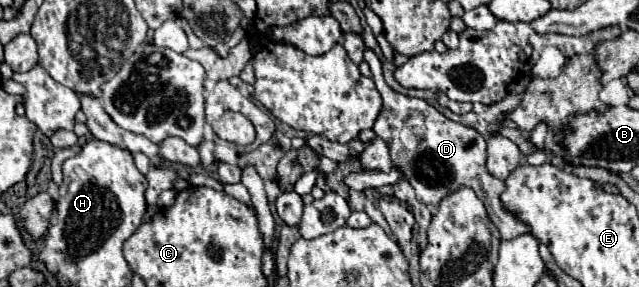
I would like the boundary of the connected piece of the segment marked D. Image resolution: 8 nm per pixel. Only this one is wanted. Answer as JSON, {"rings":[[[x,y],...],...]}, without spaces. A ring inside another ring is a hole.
{"rings":[[[365,49],[365,61],[369,63],[377,91],[383,97],[383,111],[377,123],[373,125],[373,131],[387,143],[393,165],[403,169],[403,175],[415,189],[417,199],[423,201],[425,205],[439,205],[441,197],[449,193],[449,189],[455,189],[455,185],[469,185],[483,201],[487,215],[499,229],[501,241],[513,239],[515,235],[531,233],[527,223],[519,223],[519,219],[515,219],[511,211],[503,211],[503,203],[499,203],[499,191],[503,191],[503,179],[495,179],[487,171],[485,165],[487,153],[483,135],[477,129],[463,127],[447,119],[427,101],[395,93],[391,87],[387,87],[381,75],[381,61],[371,49]],[[405,123],[411,123],[411,127],[409,125],[405,127]]]}

